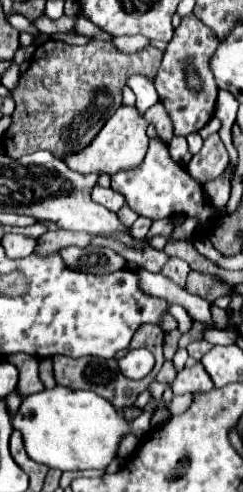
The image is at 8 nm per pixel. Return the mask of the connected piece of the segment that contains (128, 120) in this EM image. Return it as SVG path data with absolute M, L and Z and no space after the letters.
M121 105L111 117L109 121L103 125L103 129L97 133L97 137L87 145L87 149L79 151L79 153L71 153L71 155L65 155L63 161L69 169L77 171L77 173L117 173L117 171L125 171L125 169L135 169L145 153L147 153L147 121L135 113L135 107L125 107Z

